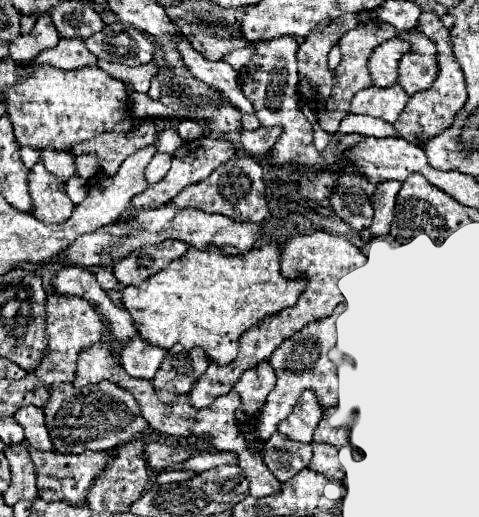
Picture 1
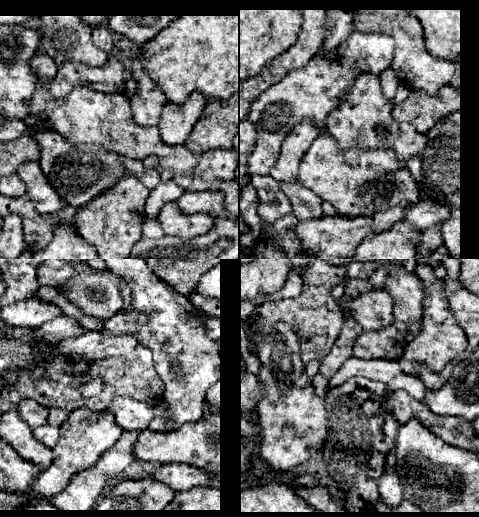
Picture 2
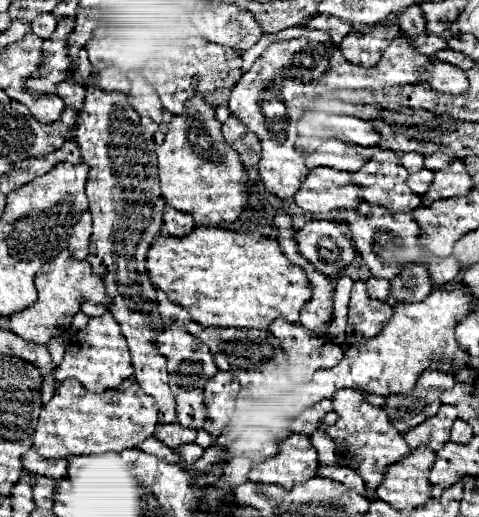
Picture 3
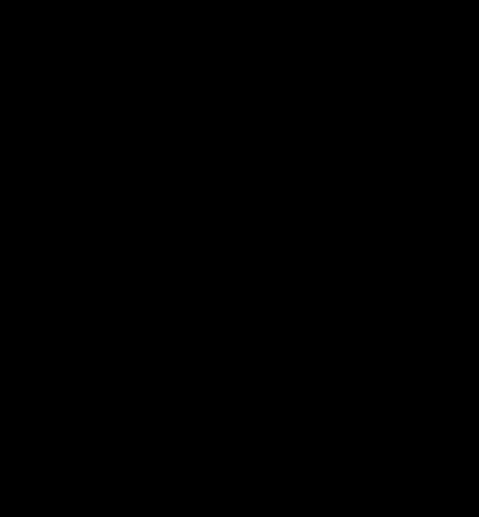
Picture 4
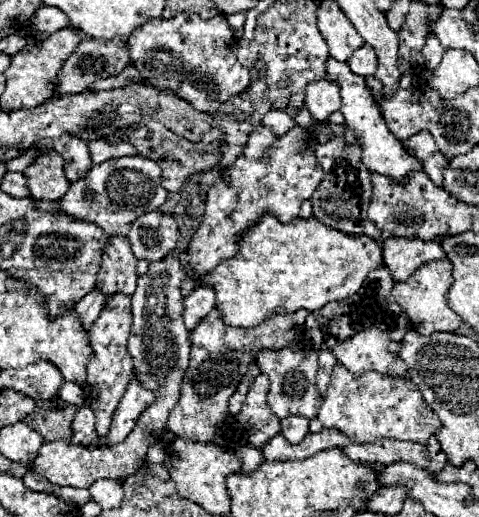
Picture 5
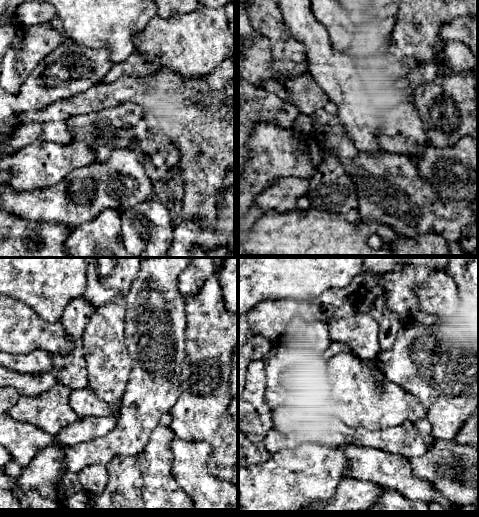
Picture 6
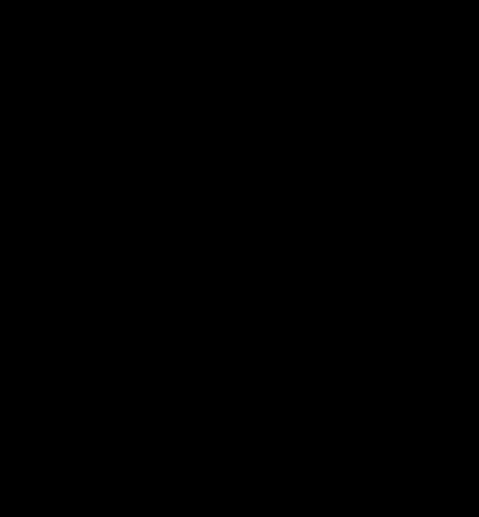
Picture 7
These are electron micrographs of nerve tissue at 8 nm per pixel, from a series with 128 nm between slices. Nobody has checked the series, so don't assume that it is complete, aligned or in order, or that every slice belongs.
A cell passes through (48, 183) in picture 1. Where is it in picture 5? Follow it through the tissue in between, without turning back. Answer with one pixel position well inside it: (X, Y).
(14, 184)

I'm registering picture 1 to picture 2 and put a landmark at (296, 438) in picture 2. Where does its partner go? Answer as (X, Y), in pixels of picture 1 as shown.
(295, 185)

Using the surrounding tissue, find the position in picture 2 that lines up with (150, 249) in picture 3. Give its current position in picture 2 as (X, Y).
(329, 502)

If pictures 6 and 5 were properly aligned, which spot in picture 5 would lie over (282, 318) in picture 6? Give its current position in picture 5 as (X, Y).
(284, 325)

